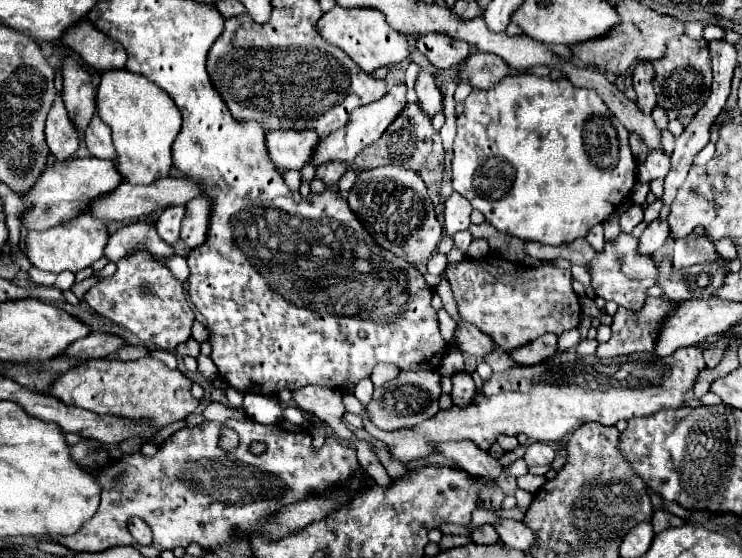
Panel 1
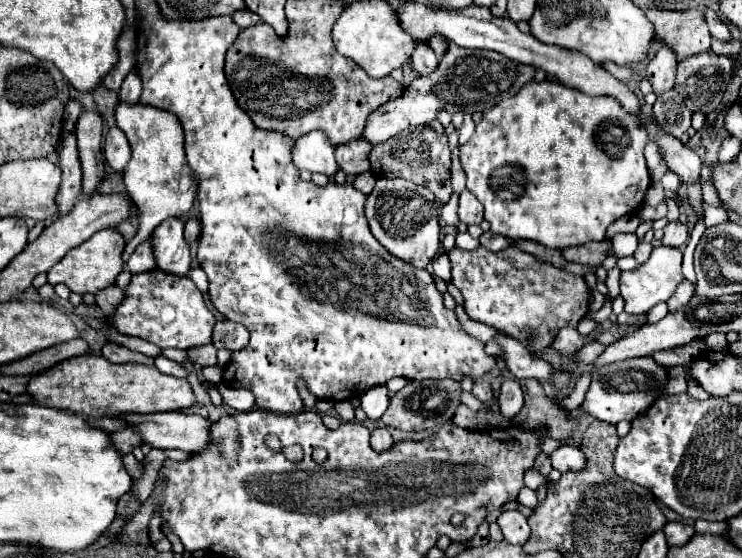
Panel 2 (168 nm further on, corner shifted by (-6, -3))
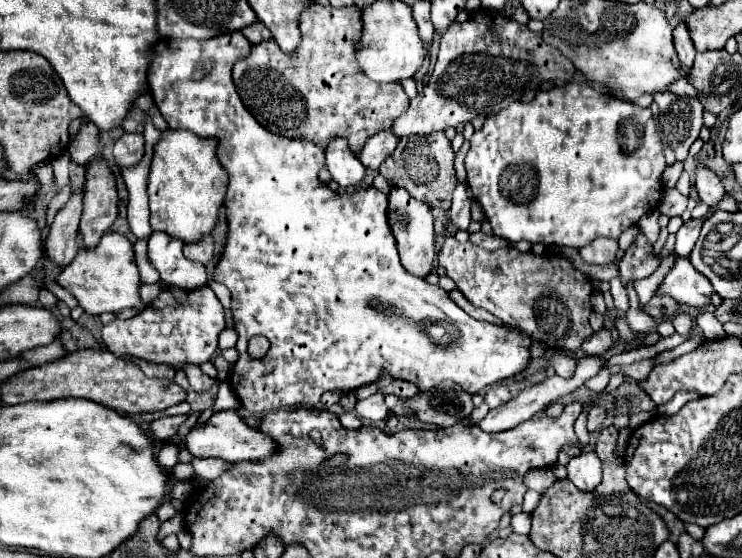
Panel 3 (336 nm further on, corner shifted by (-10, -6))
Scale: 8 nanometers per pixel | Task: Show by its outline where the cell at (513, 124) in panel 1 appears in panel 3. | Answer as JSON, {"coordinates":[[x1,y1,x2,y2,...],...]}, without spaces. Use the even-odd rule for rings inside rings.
{"coordinates":[[572,80,564,86,556,86,556,88,538,92,530,102,524,102,524,104,514,102,510,108,500,110,498,114,492,114,490,118,486,118,484,128,474,132,470,144,472,146,470,146,470,152,466,156,468,186,470,186,476,202,482,206,484,216,492,224,494,236,510,240,510,242,528,240,532,244,546,244,546,246,558,244,558,246,570,246,570,248,584,248,600,236,616,240,622,234,622,230,638,224,642,214,656,208,656,204,660,200,660,188,662,188,660,176,662,176,662,170,666,168,666,162,664,162,662,144,660,144,658,134,656,134,656,126,654,126,654,118,652,118,650,108,642,108,634,102,626,102,624,98,610,96,610,94,606,94,606,92,586,84,586,82]]}

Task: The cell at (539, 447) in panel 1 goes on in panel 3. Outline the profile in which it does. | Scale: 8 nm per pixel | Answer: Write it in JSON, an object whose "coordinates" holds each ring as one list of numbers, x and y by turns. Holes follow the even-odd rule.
{"coordinates":[[582,452,580,456,574,456,568,464,568,480,578,488,578,490,594,490,600,480,602,480,602,466,600,460,594,452]]}

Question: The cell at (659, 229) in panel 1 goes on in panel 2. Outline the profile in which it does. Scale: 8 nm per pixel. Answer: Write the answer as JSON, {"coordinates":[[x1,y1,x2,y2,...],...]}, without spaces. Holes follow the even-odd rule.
{"coordinates":[[674,221,674,223,668,223,668,225,666,225,662,243,668,245,668,247,684,247,686,241,688,241,688,237,690,237,688,225,684,225,684,223,680,223,680,221]]}

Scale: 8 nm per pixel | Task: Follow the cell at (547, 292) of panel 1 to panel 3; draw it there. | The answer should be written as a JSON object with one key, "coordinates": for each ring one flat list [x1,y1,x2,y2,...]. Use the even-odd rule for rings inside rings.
{"coordinates":[[448,236,438,262,474,306,488,310,504,324,520,328,536,342,552,348,580,350,580,342,592,334,588,324,588,316,592,314,592,284,564,258,558,258,556,270,550,254,518,252,516,248,488,252,470,242,460,244,454,236]]}

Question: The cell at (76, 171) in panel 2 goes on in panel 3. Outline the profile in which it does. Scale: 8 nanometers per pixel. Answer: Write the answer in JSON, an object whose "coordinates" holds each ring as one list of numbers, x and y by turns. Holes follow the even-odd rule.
{"coordinates":[[70,176,70,186,70,200,58,210,46,236,46,252,60,266,70,264,78,252,78,222,82,214,84,176]]}

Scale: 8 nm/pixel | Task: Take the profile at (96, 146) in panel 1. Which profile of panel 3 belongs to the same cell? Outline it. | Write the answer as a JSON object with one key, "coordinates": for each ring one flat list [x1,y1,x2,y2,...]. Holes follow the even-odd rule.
{"coordinates":[[122,134,114,144,114,158,120,168,130,168,144,156,144,136,142,134]]}

